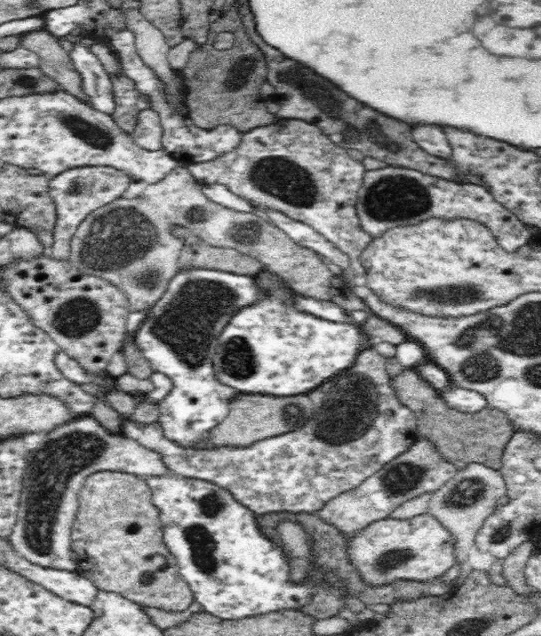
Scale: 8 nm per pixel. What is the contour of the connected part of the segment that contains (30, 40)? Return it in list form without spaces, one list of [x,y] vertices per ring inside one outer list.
[[[45,27],[43,29],[35,29],[29,33],[19,35],[21,37],[21,47],[37,53],[39,57],[39,69],[51,77],[53,81],[59,81],[59,85],[75,95],[81,101],[87,101],[87,93],[83,91],[83,81],[81,75],[75,71],[69,51],[59,43],[59,37],[51,35]]]

